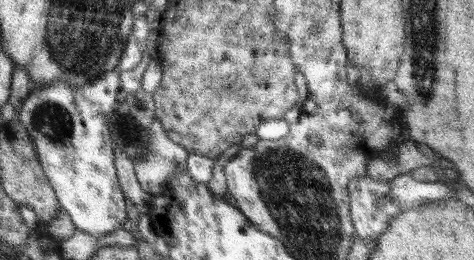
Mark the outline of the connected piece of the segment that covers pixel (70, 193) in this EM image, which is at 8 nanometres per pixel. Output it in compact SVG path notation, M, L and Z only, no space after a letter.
M115 68L80 87L72 87L66 81L52 81L50 85L40 89L32 87L22 103L22 109L16 113L16 120L30 134L32 151L38 154L40 166L54 189L60 206L67 211L77 230L91 237L100 238L121 230L124 219L128 217L125 195L120 189L115 170L111 133L108 129L108 114L116 110L126 100L127 95L120 83L120 71Z

